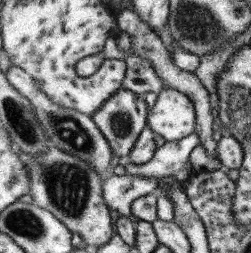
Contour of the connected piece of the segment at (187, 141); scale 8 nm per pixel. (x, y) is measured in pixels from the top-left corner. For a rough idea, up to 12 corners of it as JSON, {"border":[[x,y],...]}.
{"border":[[194,133],[166,141],[142,165],[124,163],[125,173],[176,182],[190,175],[189,153]]}

